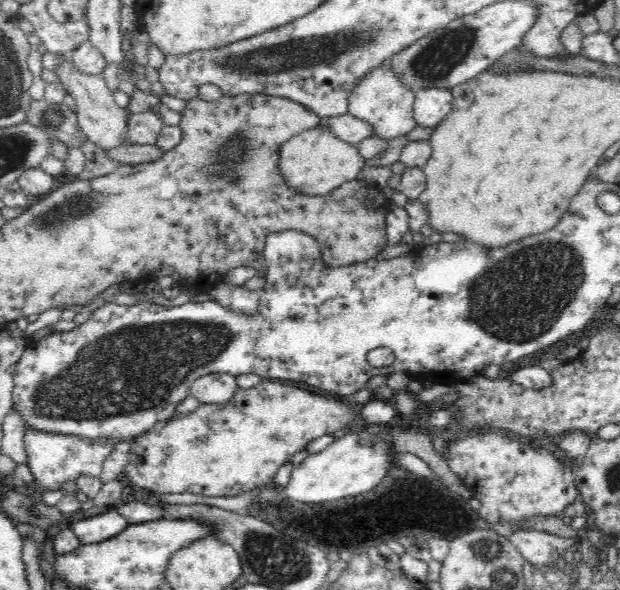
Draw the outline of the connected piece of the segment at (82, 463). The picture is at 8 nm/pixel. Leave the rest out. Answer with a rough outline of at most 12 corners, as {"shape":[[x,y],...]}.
{"shape":[[24,431],[38,498],[80,475],[100,477],[116,443]]}

